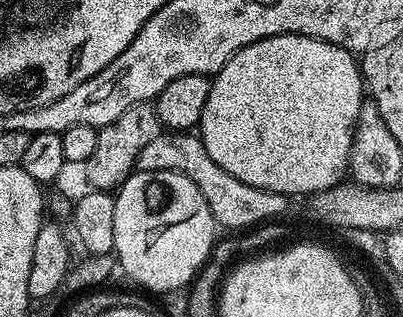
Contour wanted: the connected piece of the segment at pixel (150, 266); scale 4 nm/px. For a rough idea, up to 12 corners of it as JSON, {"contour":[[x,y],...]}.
{"contour":[[176,171],[114,197],[113,254],[151,293],[186,288],[217,224]]}

